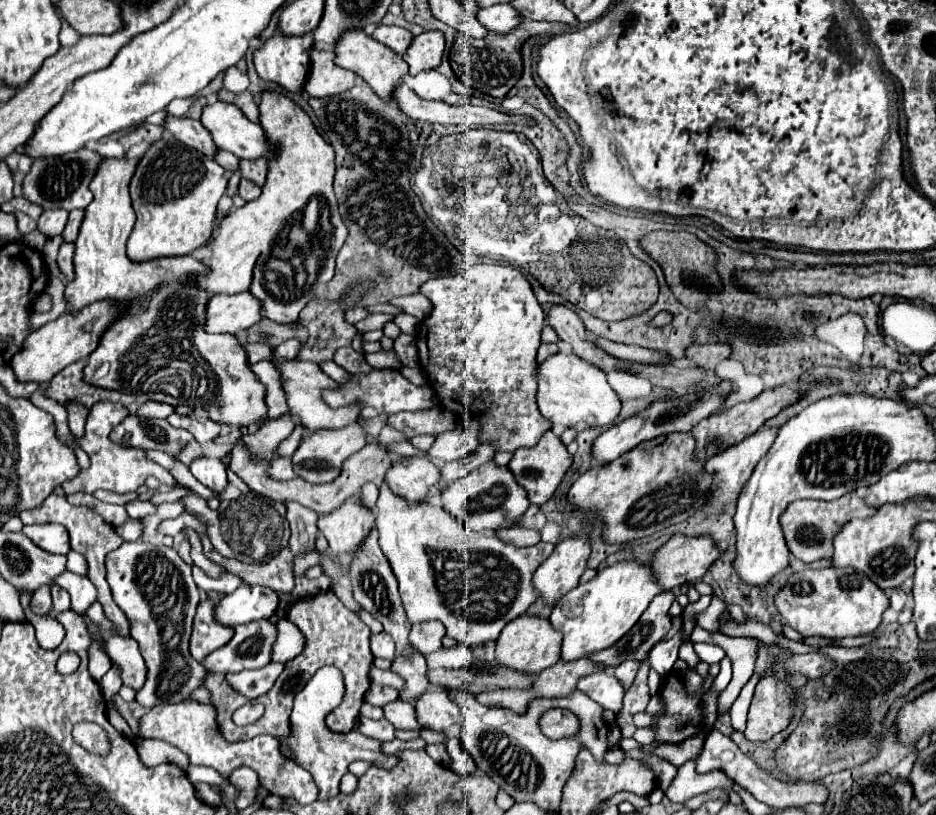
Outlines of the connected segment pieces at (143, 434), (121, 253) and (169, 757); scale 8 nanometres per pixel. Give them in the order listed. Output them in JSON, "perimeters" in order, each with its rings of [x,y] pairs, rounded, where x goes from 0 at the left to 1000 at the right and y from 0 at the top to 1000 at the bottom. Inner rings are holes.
{"perimeters":[[[[137,509],[118,534],[122,544],[128,544],[132,534],[139,534],[137,544],[147,551],[173,551],[188,561],[188,553],[197,548],[205,534],[199,526],[184,524],[177,514],[152,514],[147,509]]],[[[111,193],[111,200],[105,202],[103,215],[96,225],[96,234],[100,237],[100,247],[90,259],[90,271],[81,293],[79,308],[79,328],[81,342],[71,350],[68,364],[75,379],[92,377],[100,369],[122,364],[128,369],[145,367],[152,360],[162,360],[162,369],[156,384],[139,384],[137,389],[126,391],[111,411],[105,428],[94,438],[94,448],[90,453],[90,467],[122,477],[137,480],[143,487],[156,487],[169,494],[179,497],[201,497],[207,502],[218,502],[222,512],[231,519],[241,519],[248,524],[263,524],[269,519],[284,517],[284,475],[274,465],[274,460],[265,450],[265,440],[261,440],[261,428],[252,418],[250,411],[222,411],[218,401],[218,372],[224,367],[220,357],[209,357],[205,347],[201,347],[205,335],[218,333],[214,320],[205,313],[194,315],[167,315],[160,320],[139,320],[135,310],[135,297],[143,279],[145,264],[139,249],[137,227],[145,210],[147,195],[135,193]]],[[[147,907],[145,909],[145,919],[150,921],[150,931],[154,931],[160,941],[162,939],[171,939],[171,936],[184,936],[188,941],[192,941],[194,946],[201,944],[201,929],[184,917],[177,909],[169,909],[169,907]]]]}

